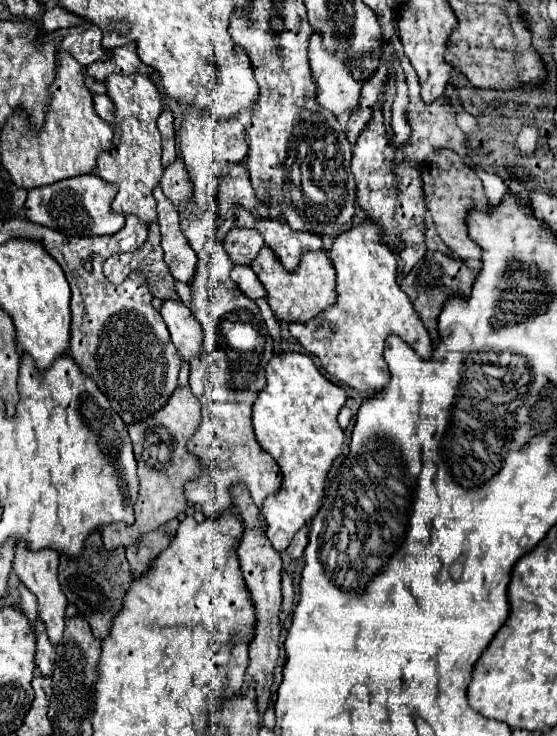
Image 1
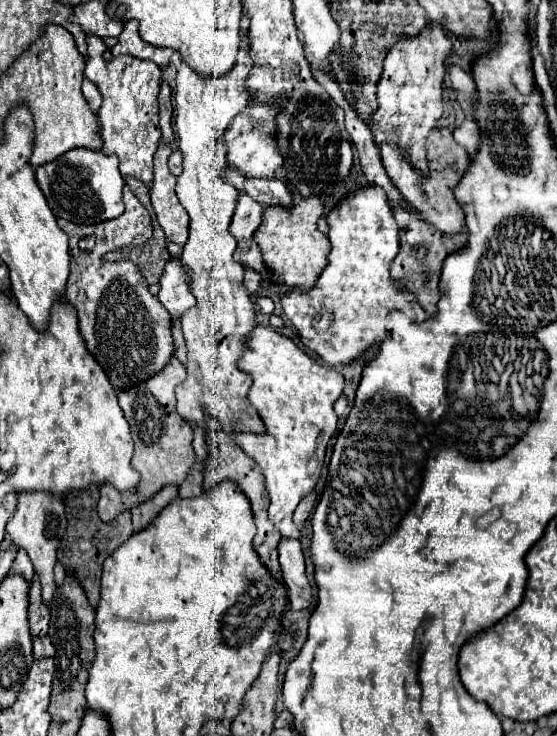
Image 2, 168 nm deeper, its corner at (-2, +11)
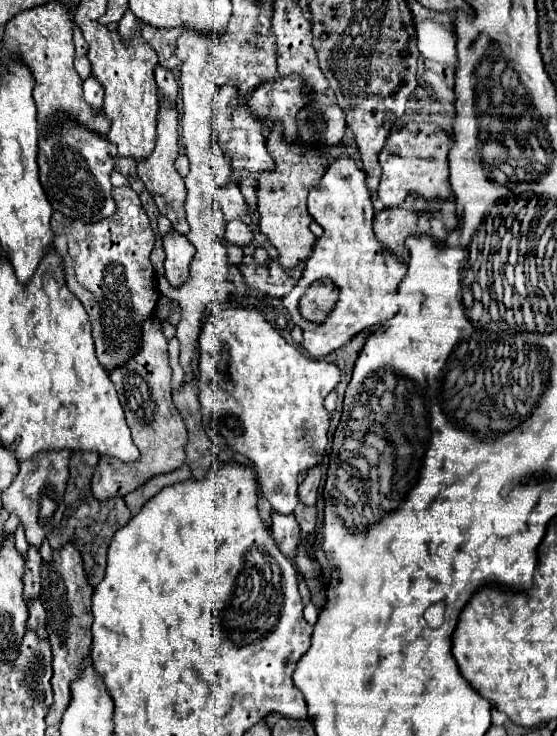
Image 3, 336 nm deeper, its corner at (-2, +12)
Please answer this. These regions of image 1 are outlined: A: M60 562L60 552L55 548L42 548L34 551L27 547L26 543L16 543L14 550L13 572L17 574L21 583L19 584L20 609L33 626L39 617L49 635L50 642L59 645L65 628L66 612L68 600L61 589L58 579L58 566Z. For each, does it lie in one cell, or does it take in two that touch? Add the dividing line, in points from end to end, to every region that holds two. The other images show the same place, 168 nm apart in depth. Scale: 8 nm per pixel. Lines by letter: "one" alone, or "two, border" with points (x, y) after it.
A: two, border (21, 583), (36, 597), (38, 616)

